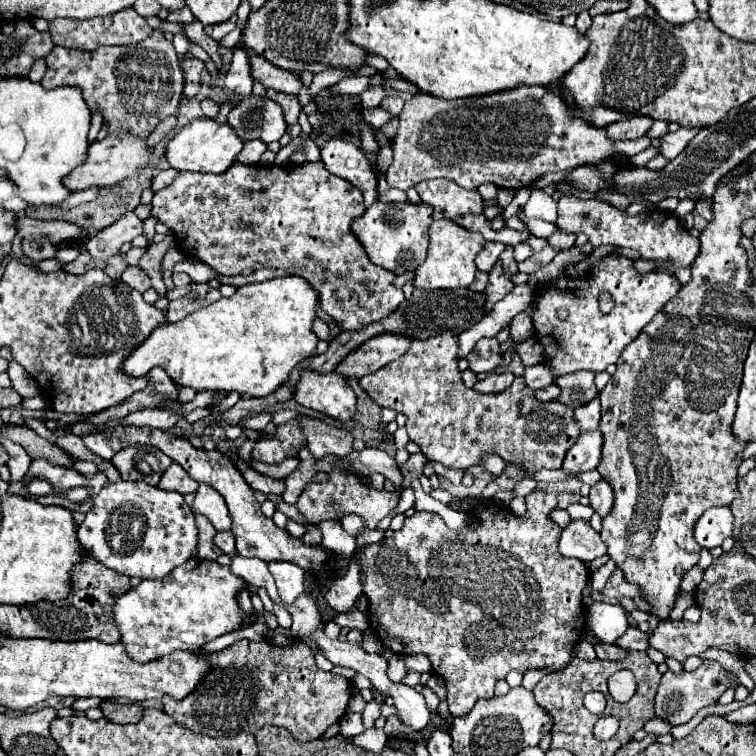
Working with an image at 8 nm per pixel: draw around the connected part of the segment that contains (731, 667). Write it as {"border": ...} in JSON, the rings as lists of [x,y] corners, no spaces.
{"border":[[[713,648],[702,653],[699,657],[716,660],[726,671],[734,672],[735,674],[745,665],[745,660],[741,656]]]}

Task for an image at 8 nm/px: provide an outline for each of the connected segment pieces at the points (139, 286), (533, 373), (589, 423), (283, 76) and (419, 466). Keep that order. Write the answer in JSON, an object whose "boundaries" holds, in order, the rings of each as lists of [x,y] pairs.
{"boundaries":[[[[128,266],[120,278],[126,286],[130,286],[132,290],[138,290],[138,292],[146,292],[148,288],[152,288],[150,284],[150,278],[144,270],[140,270],[138,266]]],[[[536,364],[536,366],[526,368],[526,370],[522,372],[522,378],[524,378],[524,384],[526,384],[528,388],[532,388],[532,390],[538,390],[538,388],[548,386],[548,384],[554,382],[550,370],[546,370],[546,366],[542,366],[542,364]]],[[[594,398],[588,404],[582,404],[574,410],[576,422],[582,430],[596,430],[600,424],[600,400]]],[[[250,54],[250,74],[254,80],[258,80],[266,90],[272,88],[276,92],[296,94],[302,88],[302,82],[296,74],[286,72],[282,68],[276,68],[274,64],[266,62],[264,58],[258,58],[256,54]]],[[[422,452],[412,454],[412,456],[410,456],[410,460],[408,460],[408,470],[410,470],[410,472],[418,472],[418,474],[422,474],[422,470],[424,470],[426,462],[428,462],[428,458],[426,458]]]]}

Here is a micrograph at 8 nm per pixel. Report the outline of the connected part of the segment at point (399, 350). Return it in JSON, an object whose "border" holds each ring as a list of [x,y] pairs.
{"border":[[[378,334],[350,352],[348,358],[336,366],[336,372],[344,378],[362,378],[400,358],[408,348],[410,338],[404,334]]]}

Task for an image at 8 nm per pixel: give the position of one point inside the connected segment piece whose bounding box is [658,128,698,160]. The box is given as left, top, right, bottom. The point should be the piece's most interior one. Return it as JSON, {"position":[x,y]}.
{"position":[672,144]}

